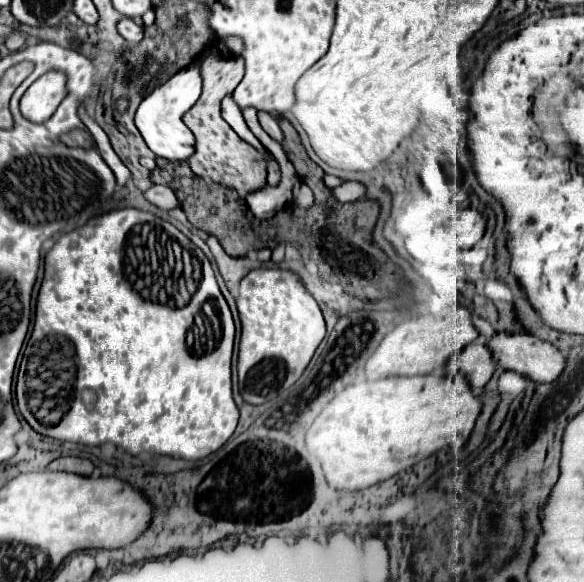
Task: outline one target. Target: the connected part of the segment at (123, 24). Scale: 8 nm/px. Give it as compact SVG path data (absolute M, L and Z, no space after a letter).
M122 18L118 22L118 32L122 34L122 38L128 42L128 44L138 44L140 38L142 38L142 26L134 24L130 18Z

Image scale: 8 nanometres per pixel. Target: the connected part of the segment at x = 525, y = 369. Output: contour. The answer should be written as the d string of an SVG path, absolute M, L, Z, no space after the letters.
M500 334L496 338L492 338L490 342L490 350L496 356L496 364L506 368L506 370L514 370L520 372L524 376L528 376L530 380L542 384L542 382L554 382L564 374L566 368L566 356L552 346L550 342L538 340L532 334Z

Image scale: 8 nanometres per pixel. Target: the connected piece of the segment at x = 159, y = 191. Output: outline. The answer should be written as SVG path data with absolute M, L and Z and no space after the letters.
M150 186L146 192L144 192L144 198L150 202L150 204L154 204L154 206L158 206L160 210L176 210L176 208L180 208L180 202L176 200L176 194L170 190L170 188L166 188L166 186Z

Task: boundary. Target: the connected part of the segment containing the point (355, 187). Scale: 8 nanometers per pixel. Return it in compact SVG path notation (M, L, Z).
M344 182L342 186L334 188L334 196L340 202L354 202L366 196L366 186L362 182Z

